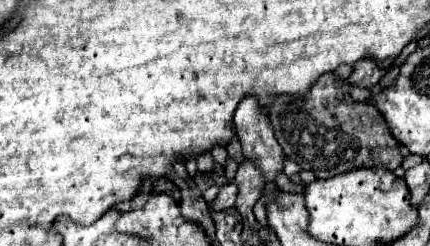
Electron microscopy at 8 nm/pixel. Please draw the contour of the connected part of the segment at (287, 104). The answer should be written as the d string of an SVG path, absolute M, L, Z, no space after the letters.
M324 74L304 96L272 96L268 120L284 154L312 170L316 178L330 178L354 168L388 168L396 170L402 164L398 140L390 134L388 124L376 106L352 104L346 100L348 84L336 80L334 74Z

